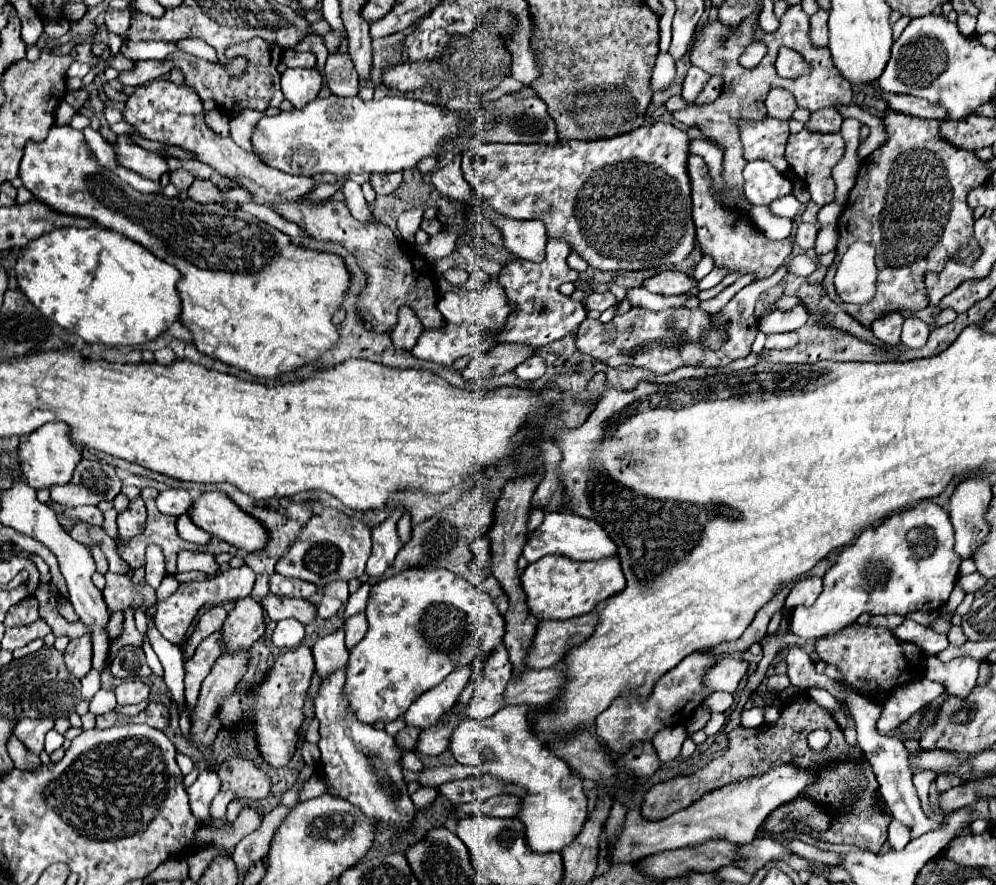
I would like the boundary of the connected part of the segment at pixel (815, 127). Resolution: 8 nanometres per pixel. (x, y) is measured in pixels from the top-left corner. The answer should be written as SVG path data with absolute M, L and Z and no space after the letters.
M824 108L824 110L816 110L810 114L810 120L804 124L808 130L812 132L822 132L822 134L832 134L840 130L842 124L842 116L838 114L836 108Z

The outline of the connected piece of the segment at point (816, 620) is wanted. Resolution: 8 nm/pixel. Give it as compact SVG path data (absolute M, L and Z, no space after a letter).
M924 500L906 512L894 514L882 526L864 530L852 546L844 548L836 558L836 564L824 574L824 590L818 600L808 608L798 606L792 610L790 632L796 636L826 636L856 622L864 612L906 616L916 610L938 610L948 602L960 562L960 556L954 552L954 528L950 524L950 516L938 504Z

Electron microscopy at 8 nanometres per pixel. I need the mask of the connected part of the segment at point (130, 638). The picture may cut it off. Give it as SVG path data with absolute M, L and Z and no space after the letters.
M124 610L122 628L124 628L122 634L118 638L112 638L112 654L108 654L108 662L112 662L112 656L116 656L116 652L126 644L142 646L142 634L138 632L138 628L134 624L134 610Z

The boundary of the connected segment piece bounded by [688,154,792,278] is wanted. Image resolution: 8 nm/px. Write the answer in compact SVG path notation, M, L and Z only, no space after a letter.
M690 154L688 156L688 174L690 174L690 182L692 182L692 218L696 224L696 242L700 244L702 252L710 254L714 258L716 266L724 266L724 268L736 270L740 274L756 272L756 278L772 276L792 252L790 238L780 240L780 242L768 240L752 224L752 218L748 212L718 206L708 192L712 178L708 174L708 166L706 166L704 158Z

